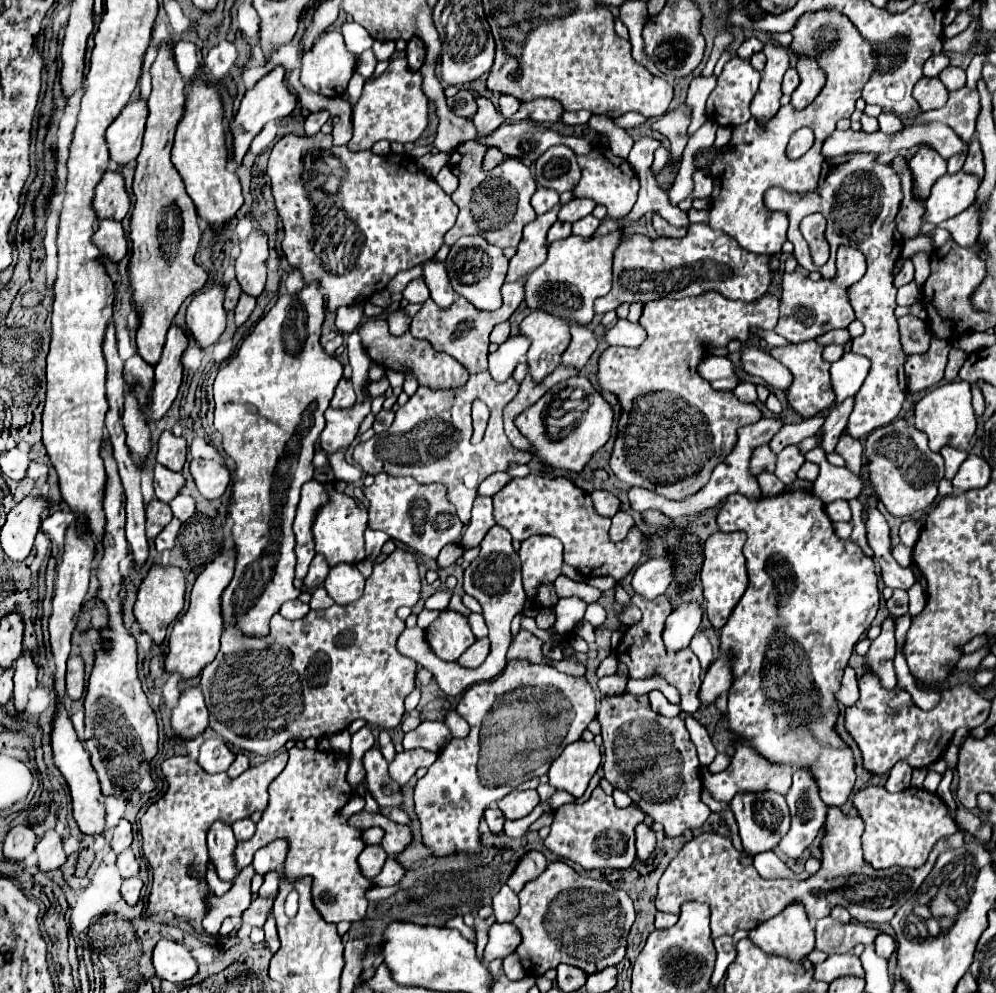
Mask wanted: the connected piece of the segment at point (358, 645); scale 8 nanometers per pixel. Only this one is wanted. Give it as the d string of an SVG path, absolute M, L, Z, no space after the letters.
M397 548L383 562L373 564L373 574L365 580L363 598L359 598L357 602L353 602L349 606L337 606L335 604L335 606L331 606L327 610L309 612L305 618L299 618L299 620L285 620L281 614L275 614L273 620L271 620L271 632L265 638L245 638L245 636L239 636L237 630L225 630L223 636L221 636L221 650L219 650L217 658L209 666L205 666L203 674L201 674L201 686L199 686L203 696L205 696L207 708L209 708L209 728L215 730L225 742L229 742L235 748L257 752L261 756L271 756L279 748L283 748L287 740L305 740L309 736L313 736L313 738L333 736L333 734L345 730L357 718L363 718L363 720L367 720L371 724L377 724L381 728L395 728L395 726L399 726L401 720L403 720L403 712L405 712L403 700L415 688L417 664L411 658L399 654L399 650L397 650L397 638L405 630L405 622L401 622L395 616L395 612L401 606L415 606L417 600L419 600L419 590L421 590L421 578L419 578L419 570L413 554L403 550L403 548Z

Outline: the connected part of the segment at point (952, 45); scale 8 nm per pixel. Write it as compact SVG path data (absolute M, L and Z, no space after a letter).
M977 20L961 34L943 40L943 50L957 50L957 52L967 52L973 46L973 26L977 26Z

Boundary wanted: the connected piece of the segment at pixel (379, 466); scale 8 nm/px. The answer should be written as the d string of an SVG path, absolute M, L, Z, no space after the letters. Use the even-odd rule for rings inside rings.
M489 372L471 376L461 390L429 390L419 388L405 406L395 412L395 420L383 436L373 436L369 442L361 442L353 450L353 460L365 474L385 472L389 476L411 476L419 484L443 484L447 488L447 500L457 508L457 516L463 524L469 524L471 506L477 498L479 484L493 472L505 470L509 462L527 464L531 456L511 446L503 432L501 410L513 400L519 384L509 378L497 384ZM479 398L491 410L491 418L485 430L485 438L479 444L471 444L471 404Z

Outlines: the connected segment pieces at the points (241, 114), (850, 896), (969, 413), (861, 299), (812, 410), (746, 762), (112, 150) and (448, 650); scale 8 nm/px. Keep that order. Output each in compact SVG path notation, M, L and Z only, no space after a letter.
M275 66L269 74L265 74L243 98L239 112L235 114L233 122L231 122L231 134L233 134L233 162L239 166L245 152L249 150L251 140L261 132L261 128L271 122L271 120L279 120L285 118L293 112L293 108L297 106L297 98L295 94L291 94L283 82L285 78L285 70L281 66Z
M837 806L827 808L823 838L821 838L821 868L807 880L765 880L755 868L743 868L737 858L739 850L733 846L731 838L719 834L701 834L687 842L681 852L671 860L667 870L659 880L659 892L655 906L661 912L681 912L685 902L705 902L711 908L711 938L733 936L735 930L753 930L755 926L767 922L769 918L781 914L789 904L803 904L809 922L815 924L819 918L831 914L835 906L845 908L857 922L887 924L895 912L917 892L927 874L931 872L937 856L965 846L963 832L955 832L937 842L931 850L927 862L921 868L901 868L891 866L885 870L875 870L863 860L861 850L863 822L859 816L849 818Z
M953 380L929 390L915 404L915 426L929 436L929 448L941 452L943 446L953 446L957 450L967 450L971 438L975 436L975 412L971 406L971 384Z
M849 154L841 158L829 158L823 162L821 180L817 186L817 192L807 196L795 196L785 194L779 188L769 190L765 194L765 206L771 210L785 210L789 214L789 232L787 240L795 246L795 258L805 270L817 270L823 278L835 278L835 258L829 258L825 266L815 266L809 256L807 242L803 240L799 232L799 222L803 216L821 212L827 218L827 240L835 244L853 244L865 254L867 260L867 272L865 276L855 284L849 286L847 298L855 310L857 320L863 322L865 332L859 338L851 340L851 352L863 354L871 362L869 376L865 378L861 390L855 394L855 406L849 416L847 430L851 438L859 440L861 436L867 436L879 426L885 426L893 422L899 416L899 410L907 398L907 386L905 386L905 352L899 344L899 326L897 318L893 314L895 310L895 286L891 268L899 254L893 254L893 248L901 244L895 238L895 214L897 206L901 204L901 190L897 176L893 174L893 168L889 164L875 164L873 154Z
M813 340L809 342L801 342L801 344L789 344L789 346L779 346L779 348L771 348L769 354L773 358L777 358L783 366L787 366L793 372L793 386L789 390L789 402L791 406L803 416L803 418L811 418L817 416L819 412L827 410L833 406L833 388L831 388L831 380L829 380L829 362L825 362L821 358L821 350L823 346L815 344Z
M737 742L729 768L723 774L713 774L703 768L701 782L703 788L711 794L711 798L727 804L739 792L779 792L785 796L791 786L791 774L793 774L791 766L769 766L769 762L765 762L755 750L749 750L749 746L741 746L741 742Z
M135 98L123 108L123 112L107 128L105 140L107 140L109 158L119 168L137 158L141 150L145 120L147 120L147 106L141 98Z
M443 610L441 616L427 626L425 638L431 650L447 662L457 660L475 642L467 618L451 610Z

